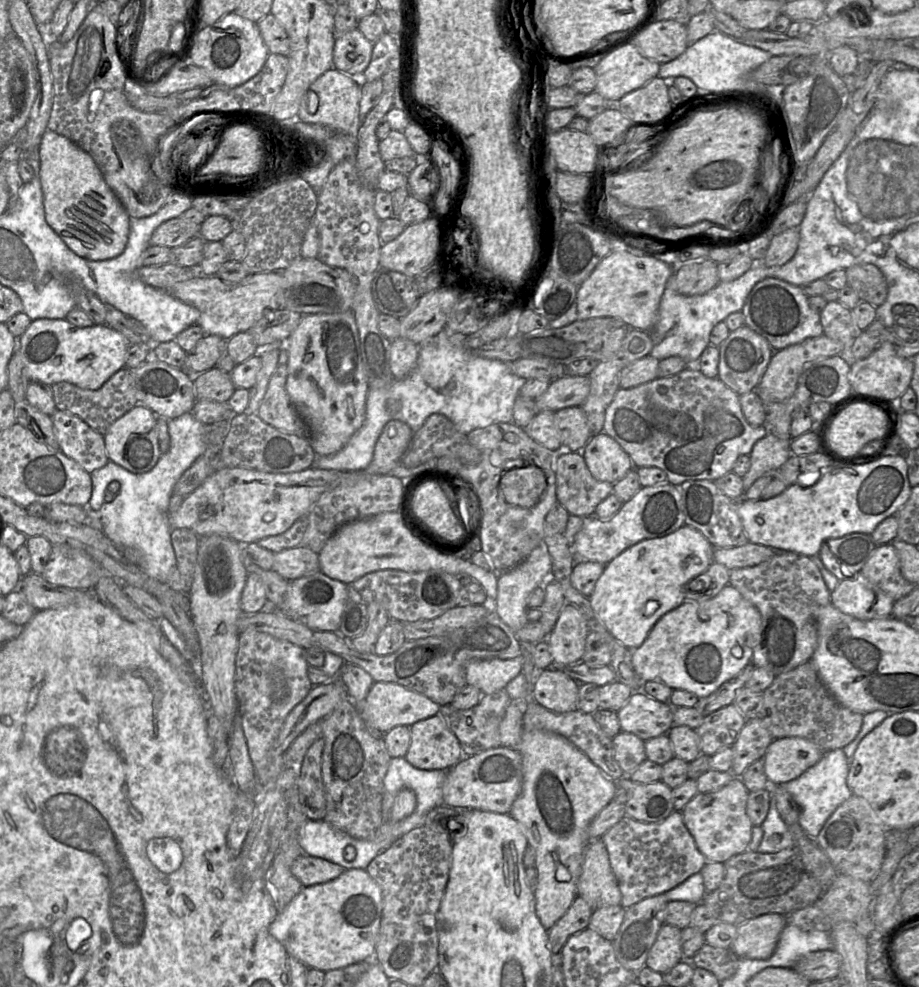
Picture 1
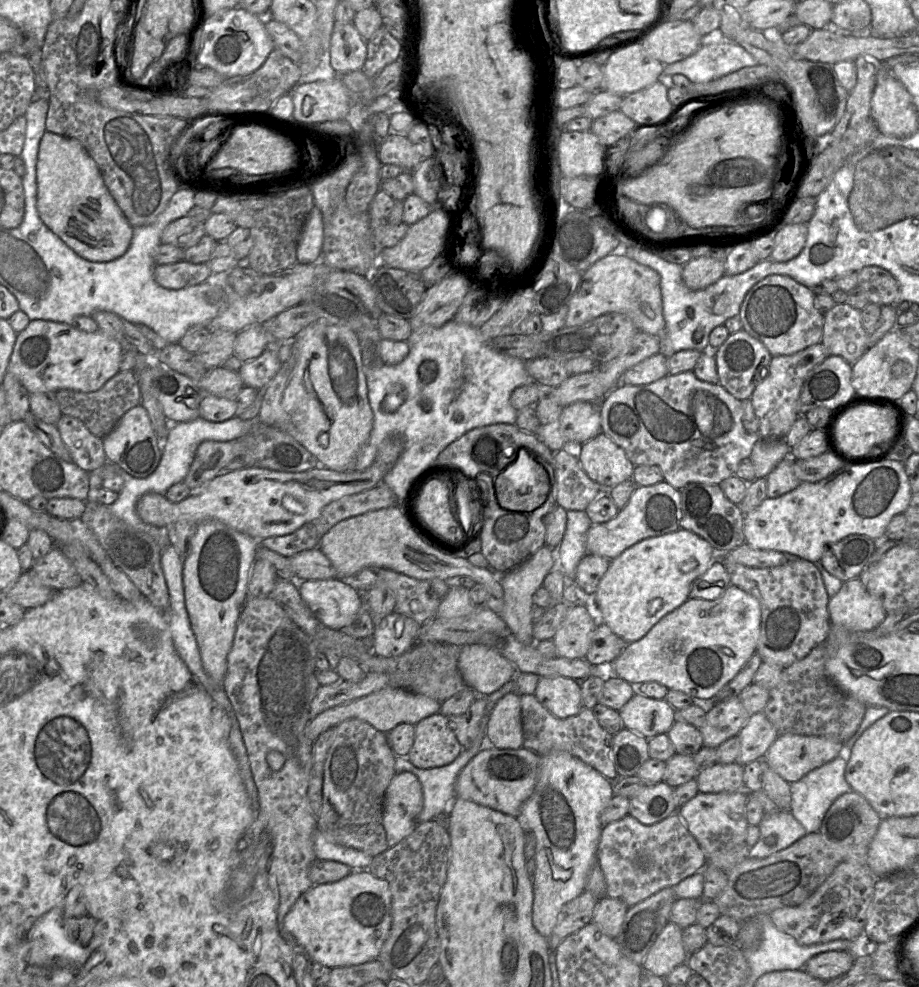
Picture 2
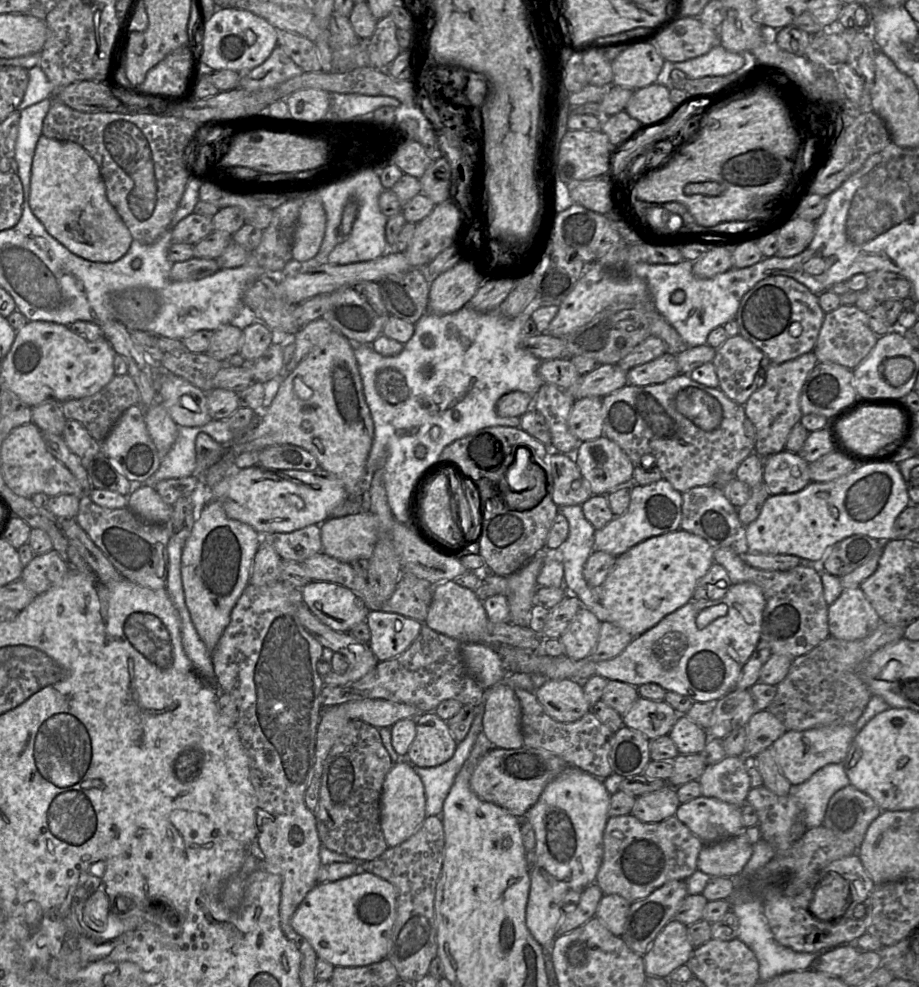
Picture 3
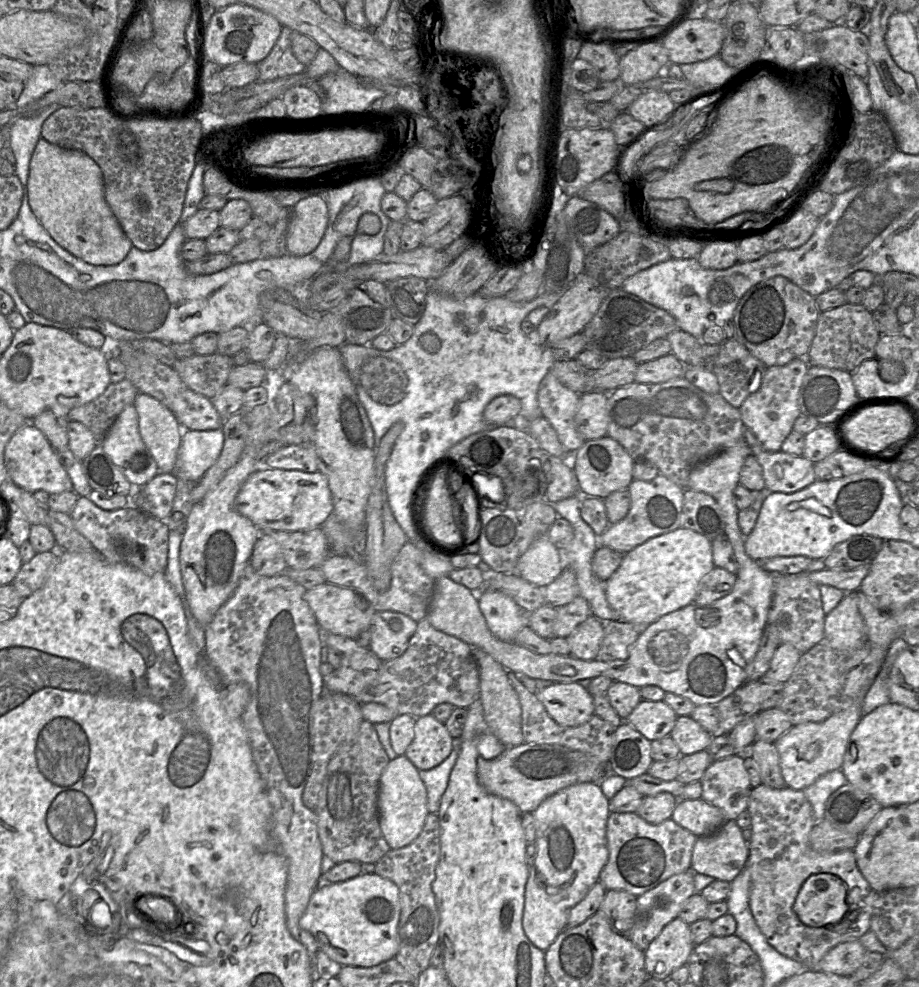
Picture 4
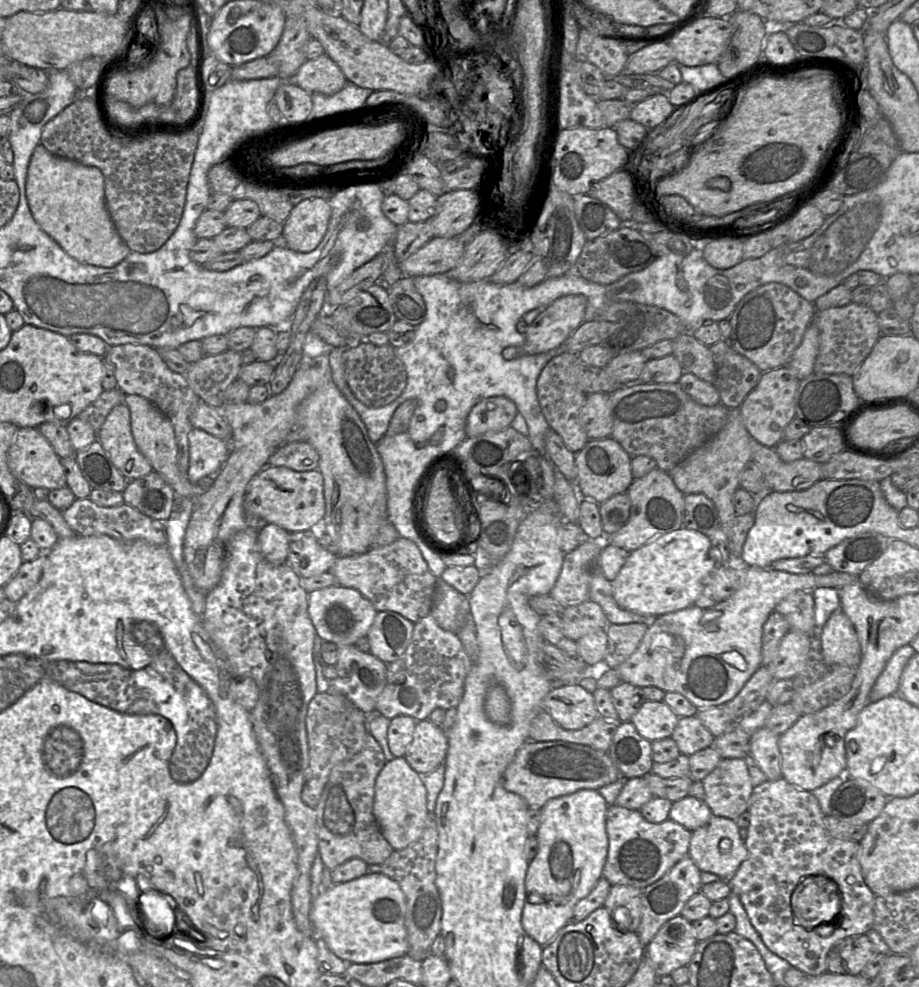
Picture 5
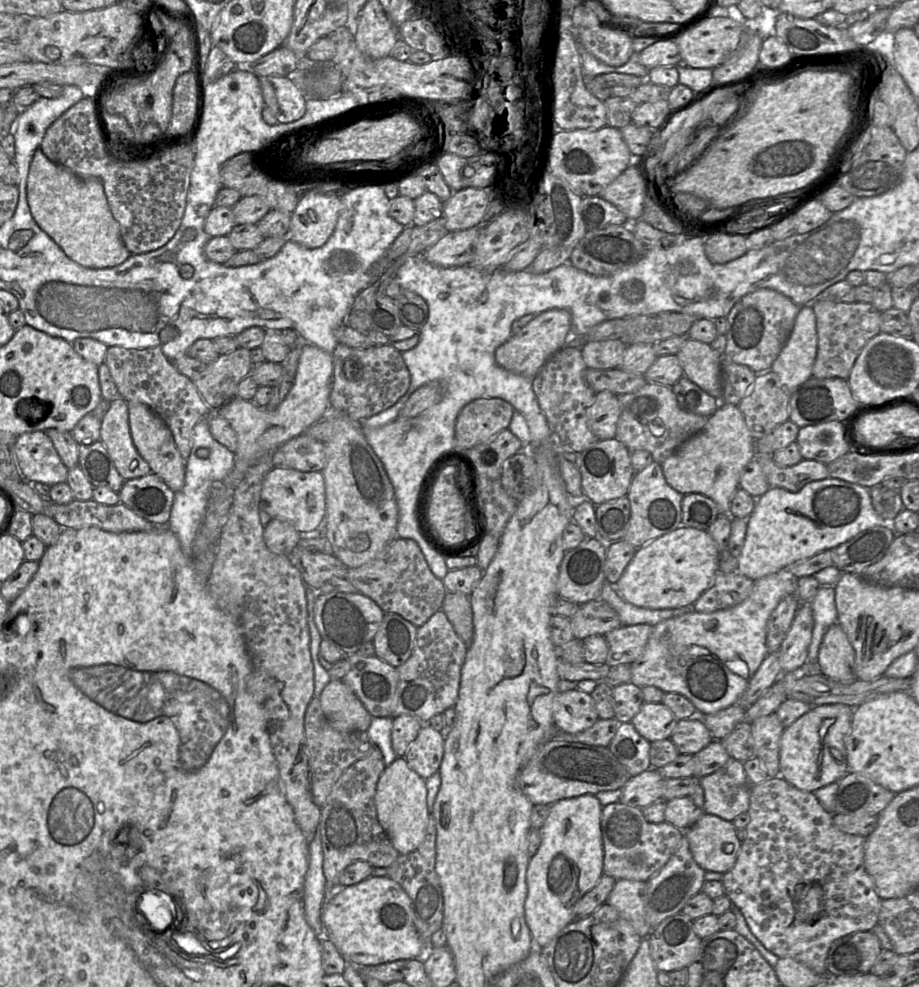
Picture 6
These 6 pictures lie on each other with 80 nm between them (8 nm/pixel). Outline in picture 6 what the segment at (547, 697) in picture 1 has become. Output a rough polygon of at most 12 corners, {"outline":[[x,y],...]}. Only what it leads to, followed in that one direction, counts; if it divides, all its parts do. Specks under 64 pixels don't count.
{"outline":[[556,694],[557,729],[575,734],[599,719],[591,695]]}

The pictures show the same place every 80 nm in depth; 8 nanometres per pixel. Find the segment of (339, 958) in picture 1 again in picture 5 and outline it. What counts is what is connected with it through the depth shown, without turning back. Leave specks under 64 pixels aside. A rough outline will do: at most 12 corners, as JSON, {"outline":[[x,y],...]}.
{"outline":[[382,873],[332,885],[310,922],[347,964],[407,955],[406,897]]}

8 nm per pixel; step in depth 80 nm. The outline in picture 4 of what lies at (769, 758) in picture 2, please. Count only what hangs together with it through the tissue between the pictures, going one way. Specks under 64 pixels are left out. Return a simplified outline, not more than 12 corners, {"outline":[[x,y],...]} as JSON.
{"outline":[[862,704],[775,742],[786,786],[841,769]]}

